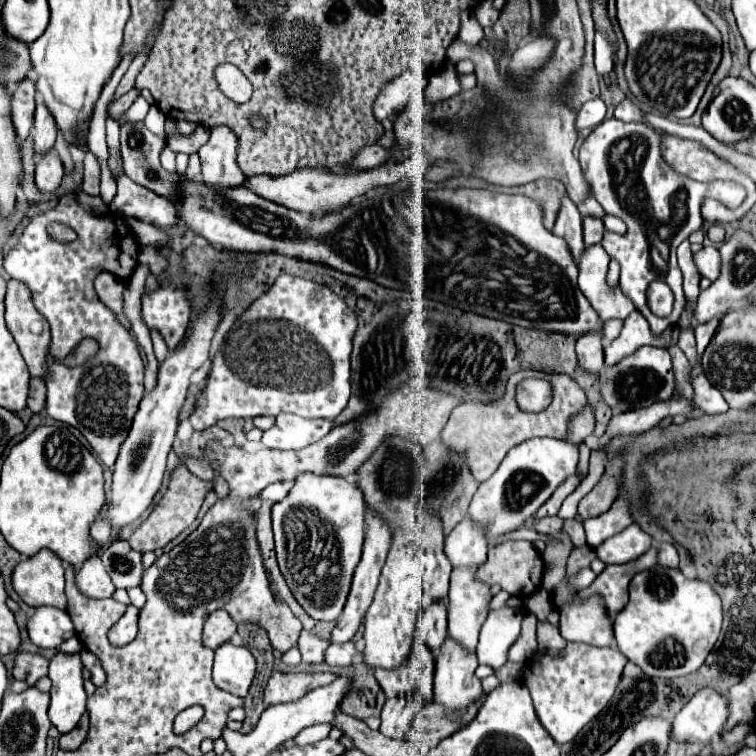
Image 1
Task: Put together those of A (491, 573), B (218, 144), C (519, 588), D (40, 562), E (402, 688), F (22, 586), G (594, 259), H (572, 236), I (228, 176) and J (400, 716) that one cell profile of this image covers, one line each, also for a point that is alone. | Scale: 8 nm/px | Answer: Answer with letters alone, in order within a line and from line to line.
A C
B I
D F
E
G
H
J

